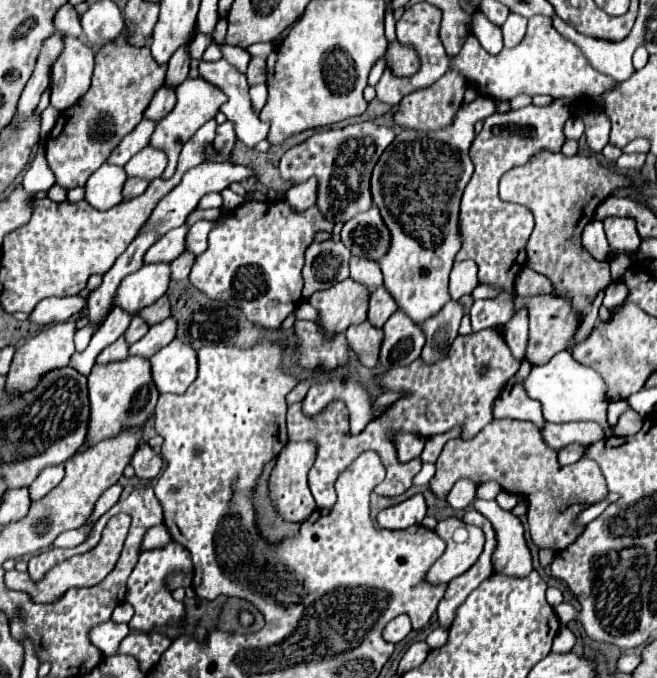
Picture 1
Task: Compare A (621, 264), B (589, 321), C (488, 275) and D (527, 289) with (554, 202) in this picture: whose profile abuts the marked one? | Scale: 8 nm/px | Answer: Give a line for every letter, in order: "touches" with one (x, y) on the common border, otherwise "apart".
A: touches (609, 271)
B: touches (593, 300)
C: touches (522, 204)
D: touches (542, 274)

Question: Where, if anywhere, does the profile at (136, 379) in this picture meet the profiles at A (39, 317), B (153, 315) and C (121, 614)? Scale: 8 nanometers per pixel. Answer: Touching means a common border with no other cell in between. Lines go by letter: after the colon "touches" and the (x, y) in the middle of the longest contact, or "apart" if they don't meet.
A: apart
B: apart
C: apart

